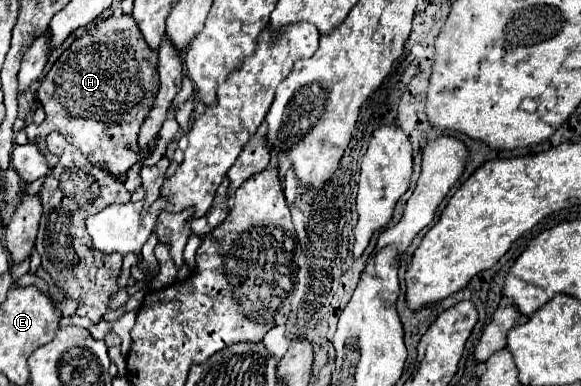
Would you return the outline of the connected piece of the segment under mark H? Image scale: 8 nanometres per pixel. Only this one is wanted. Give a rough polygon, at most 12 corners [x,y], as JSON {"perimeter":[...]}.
{"perimeter":[[133,17],[75,39],[41,81],[59,131],[91,165],[139,161],[157,51]]}

